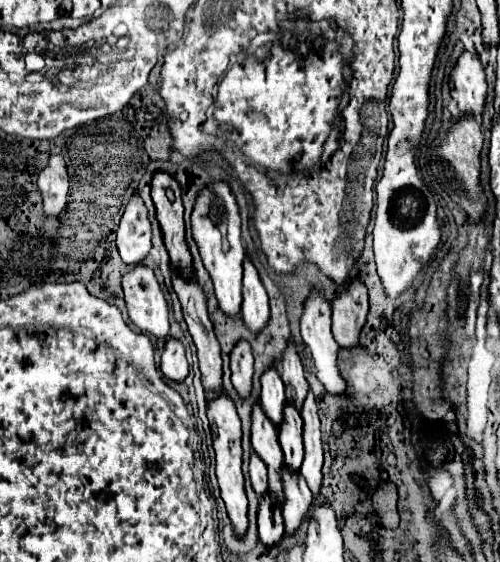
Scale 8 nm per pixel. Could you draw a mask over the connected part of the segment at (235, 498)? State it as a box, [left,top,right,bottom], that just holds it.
[207,391,249,537]

